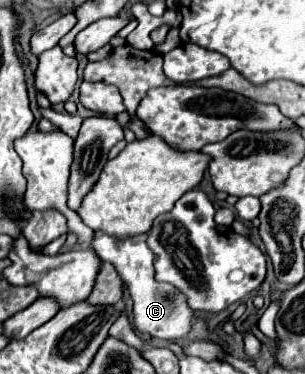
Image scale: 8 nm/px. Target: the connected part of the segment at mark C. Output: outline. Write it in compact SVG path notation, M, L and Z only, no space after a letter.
M95 232L93 248L97 256L103 262L111 262L127 286L131 300L133 300L133 326L141 334L149 334L151 338L161 338L161 340L179 340L185 338L191 332L191 322L193 322L193 308L187 304L187 296L179 292L173 284L167 282L157 282L155 280L155 254L147 246L145 236L135 236L133 240L113 240L111 236L101 236Z

